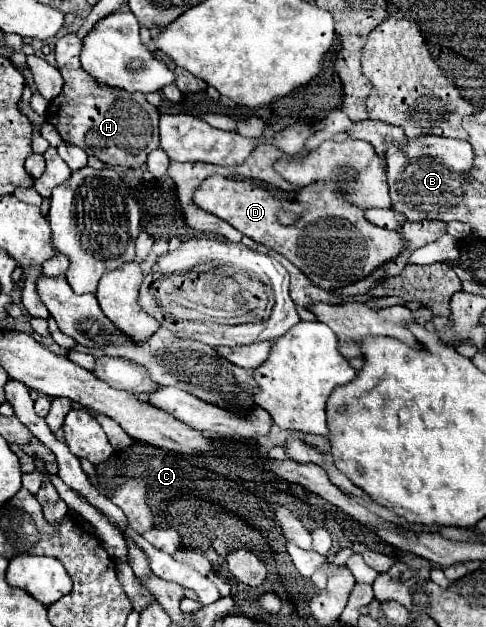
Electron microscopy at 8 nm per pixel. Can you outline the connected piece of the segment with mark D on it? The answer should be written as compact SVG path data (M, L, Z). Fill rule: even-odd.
M210 176L198 186L198 190L194 190L194 204L204 212L226 220L254 242L276 250L302 270L310 282L324 290L358 282L360 278L372 274L378 266L392 262L408 250L408 242L398 230L386 230L370 224L364 218L364 210L350 206L338 196L338 186L332 180L314 182L302 188L298 192L298 200L278 200L252 182ZM280 210L298 214L298 222L292 226L280 224Z

